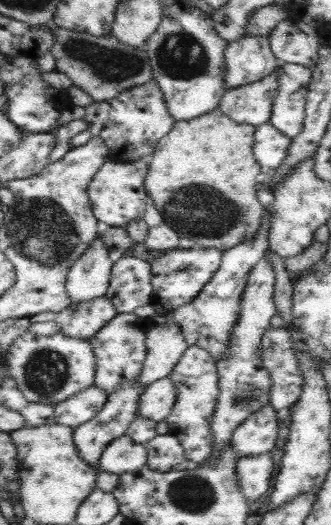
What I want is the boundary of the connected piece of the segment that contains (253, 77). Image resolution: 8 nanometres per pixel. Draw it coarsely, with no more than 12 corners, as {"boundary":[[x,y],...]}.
{"boundary":[[244,34],[223,51],[224,89],[280,65],[267,36]]}

